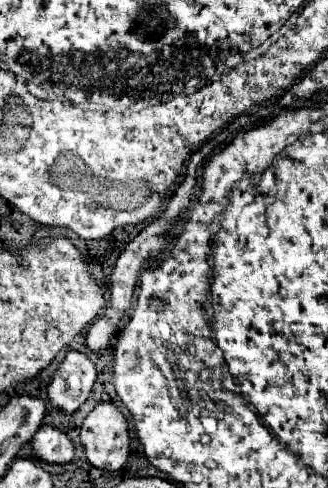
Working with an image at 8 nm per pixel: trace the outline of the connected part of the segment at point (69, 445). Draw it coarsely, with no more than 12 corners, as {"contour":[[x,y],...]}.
{"contour":[[41,426],[33,452],[45,462],[75,458],[75,444],[57,426]]}

